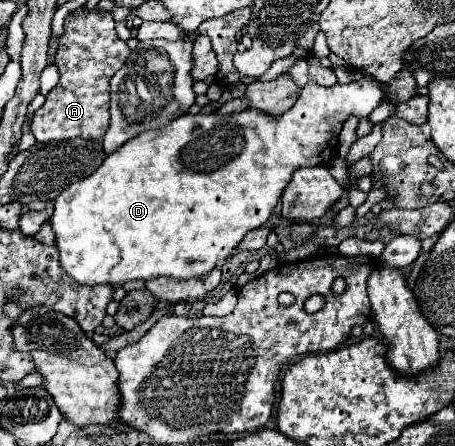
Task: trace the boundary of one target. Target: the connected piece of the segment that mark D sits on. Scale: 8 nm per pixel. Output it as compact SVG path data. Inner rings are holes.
M357 80L357 82L349 82L349 84L335 84L333 88L323 88L315 82L309 82L295 106L291 110L287 110L283 116L279 118L271 118L263 112L257 110L243 110L243 112L235 112L229 116L217 116L217 114L183 114L179 118L175 118L173 122L169 122L163 130L149 130L147 134L139 134L135 136L131 142L125 142L119 150L115 150L113 154L109 154L103 164L87 178L67 186L57 198L55 198L55 206L53 206L53 216L49 220L53 234L55 234L55 246L59 250L59 264L61 268L67 272L67 276L77 282L77 284L109 284L109 286L121 286L123 282L129 280L153 280L159 276L167 276L173 280L189 280L189 278L197 278L197 276L207 276L213 268L217 268L221 262L225 262L239 246L239 242L245 238L247 232L261 228L275 204L281 198L281 192L285 190L287 182L291 180L293 170L301 168L301 166L317 166L317 164L325 164L329 162L329 158L337 152L337 138L341 132L343 122L349 118L349 114L355 116L369 116L381 102L383 94L379 90L379 86L371 80Z

